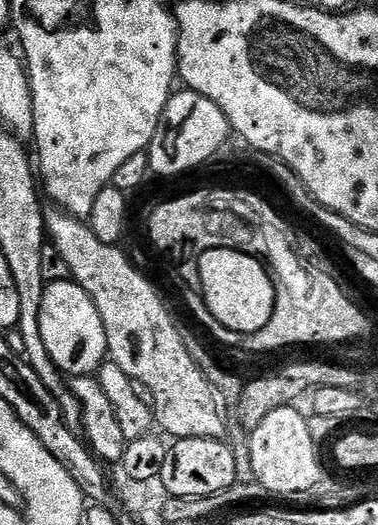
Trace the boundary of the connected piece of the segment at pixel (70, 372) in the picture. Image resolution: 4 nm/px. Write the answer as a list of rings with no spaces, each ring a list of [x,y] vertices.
[[[74,280],[48,282],[44,285],[39,328],[41,340],[45,342],[45,352],[64,376],[86,378],[94,375],[108,361],[105,324],[101,324],[101,316],[93,300]]]

